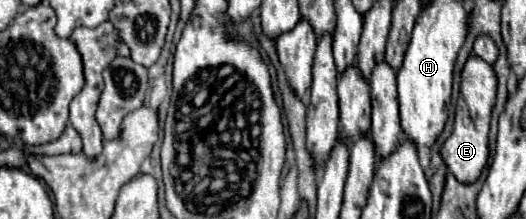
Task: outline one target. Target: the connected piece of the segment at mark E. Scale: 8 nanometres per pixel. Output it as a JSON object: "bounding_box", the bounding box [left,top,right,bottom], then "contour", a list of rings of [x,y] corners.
{"bounding_box":[442,55,498,183],"contour":[[[470,55],[462,69],[462,85],[460,85],[460,95],[464,97],[468,107],[462,101],[458,101],[454,133],[446,139],[442,147],[442,157],[458,181],[464,181],[464,183],[476,181],[488,163],[488,153],[490,153],[488,151],[488,129],[490,129],[490,113],[496,101],[496,85],[498,81],[496,81],[494,67],[486,63],[484,59]]]}

